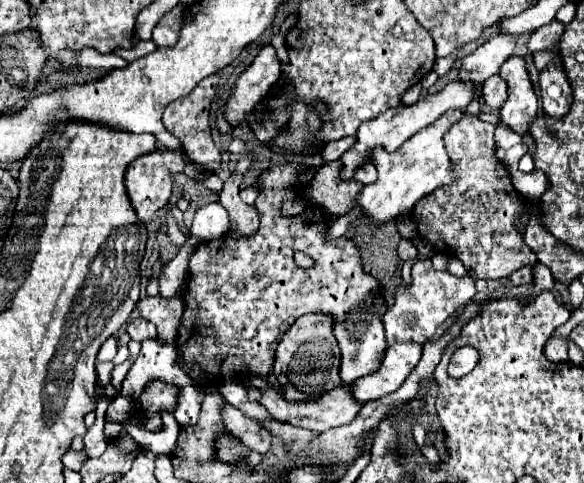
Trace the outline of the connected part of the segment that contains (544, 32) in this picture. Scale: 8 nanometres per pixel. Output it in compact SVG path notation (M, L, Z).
M554 19L552 23L536 29L536 33L532 33L532 37L528 41L528 49L534 53L534 51L540 51L540 49L554 49L554 47L558 47L564 29L566 29L564 23Z

